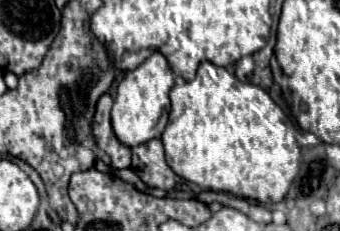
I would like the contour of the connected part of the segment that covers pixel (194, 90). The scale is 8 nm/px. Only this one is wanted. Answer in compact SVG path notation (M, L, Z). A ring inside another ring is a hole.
M203 61L197 69L197 77L193 81L185 81L183 85L175 85L169 99L171 113L161 141L165 147L165 159L179 177L197 183L203 189L227 191L263 205L279 203L285 197L301 165L301 151L295 139L297 129L261 87L243 83L225 67Z

